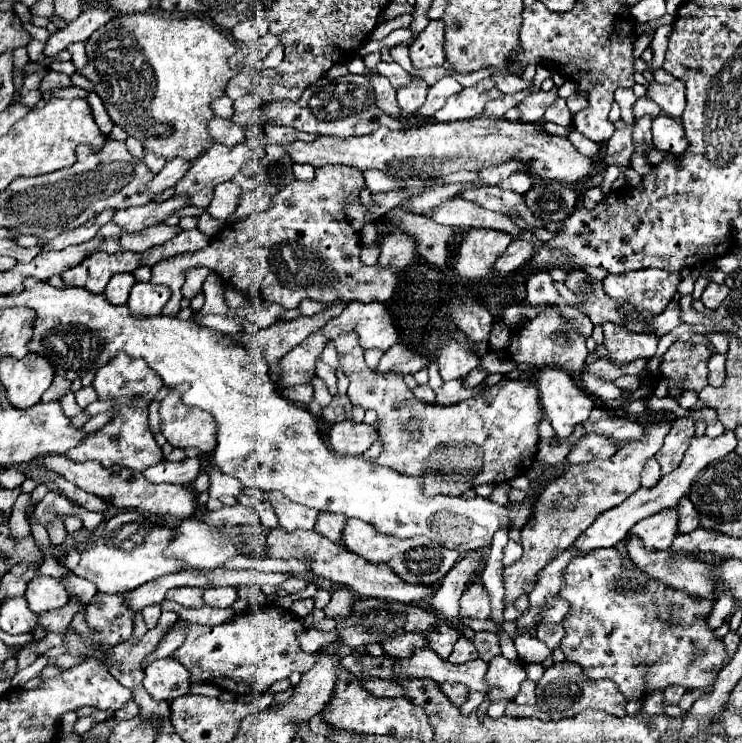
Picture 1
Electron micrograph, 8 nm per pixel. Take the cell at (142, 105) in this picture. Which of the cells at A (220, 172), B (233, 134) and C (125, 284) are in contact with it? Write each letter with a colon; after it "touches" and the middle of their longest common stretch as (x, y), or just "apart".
A: touches (203, 152)
B: touches (207, 130)
C: apart

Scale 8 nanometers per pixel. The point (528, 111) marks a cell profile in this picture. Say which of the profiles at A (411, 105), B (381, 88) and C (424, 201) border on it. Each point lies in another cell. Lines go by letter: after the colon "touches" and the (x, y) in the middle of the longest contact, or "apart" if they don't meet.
A: apart
B: apart
C: apart

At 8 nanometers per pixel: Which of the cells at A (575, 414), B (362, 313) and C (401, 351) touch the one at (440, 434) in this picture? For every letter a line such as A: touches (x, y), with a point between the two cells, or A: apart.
A: touches (539, 398)
B: touches (354, 334)
C: touches (387, 374)

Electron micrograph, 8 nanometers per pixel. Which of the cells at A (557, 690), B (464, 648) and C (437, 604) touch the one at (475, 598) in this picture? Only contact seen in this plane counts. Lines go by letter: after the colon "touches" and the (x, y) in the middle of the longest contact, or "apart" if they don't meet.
A: apart
B: apart
C: touches (461, 596)

